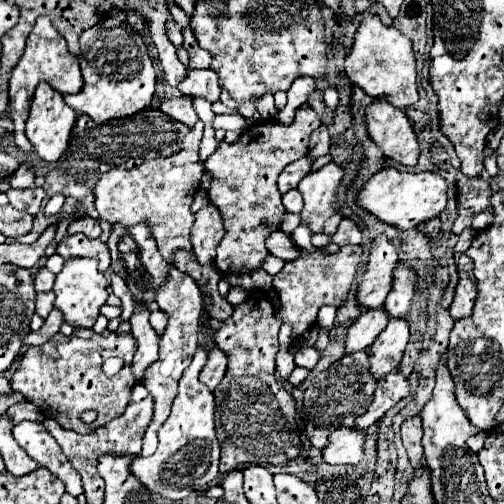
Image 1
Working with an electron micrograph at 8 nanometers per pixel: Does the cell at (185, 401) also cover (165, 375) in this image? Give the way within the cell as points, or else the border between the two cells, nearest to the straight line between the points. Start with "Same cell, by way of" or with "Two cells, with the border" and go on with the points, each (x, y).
Two cells, with the border (158, 449), (159, 427), (163, 425), (171, 414), (173, 401), (178, 393), (179, 381), (185, 369), (191, 364), (198, 345)

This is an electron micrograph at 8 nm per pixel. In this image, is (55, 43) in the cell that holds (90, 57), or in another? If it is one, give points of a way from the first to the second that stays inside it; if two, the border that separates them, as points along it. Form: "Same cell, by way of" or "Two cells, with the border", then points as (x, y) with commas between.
Two cells, with the border (64, 96), (77, 94), (83, 88), (84, 79), (80, 68), (80, 56)

